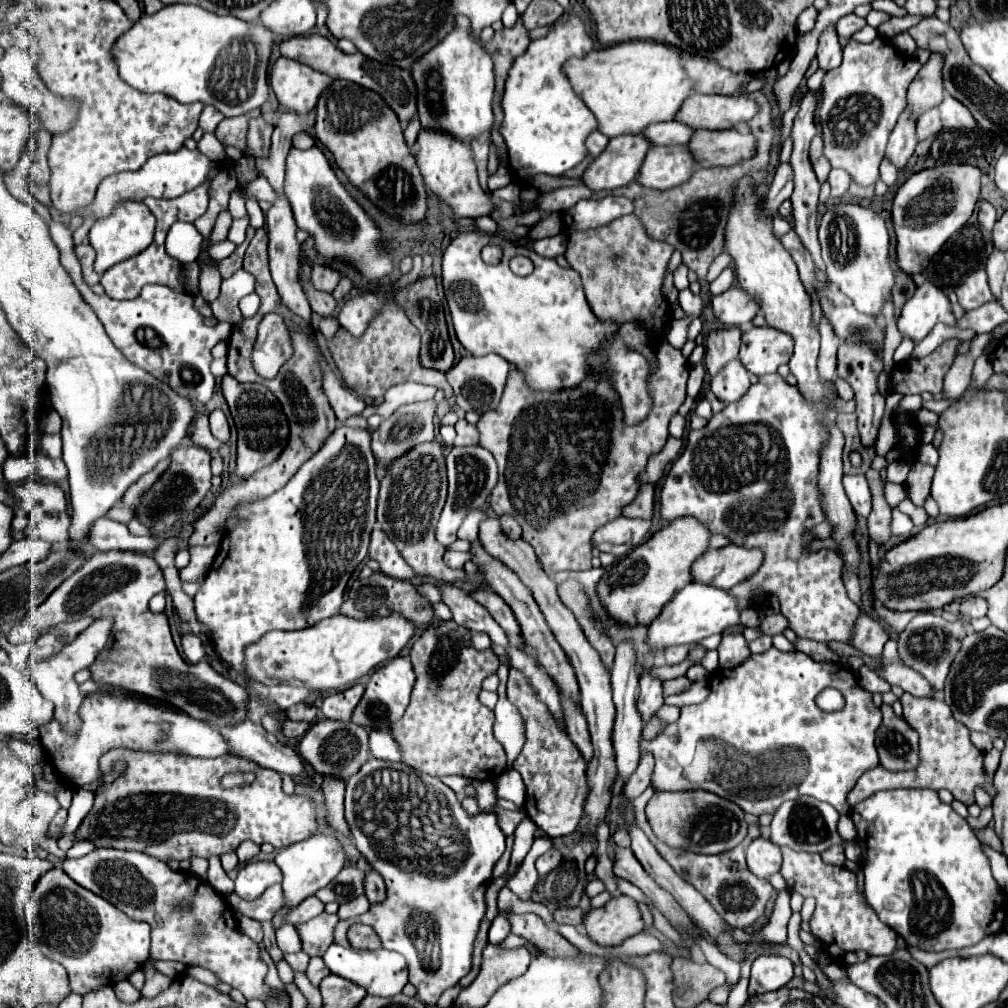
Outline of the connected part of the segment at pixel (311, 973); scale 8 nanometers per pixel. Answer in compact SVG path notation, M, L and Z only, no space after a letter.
M314 956L314 958L310 958L310 964L308 964L306 974L308 974L310 982L318 986L318 984L320 984L320 980L322 980L324 976L328 976L328 974L330 974L330 970L324 966L324 960L322 960L320 956Z

